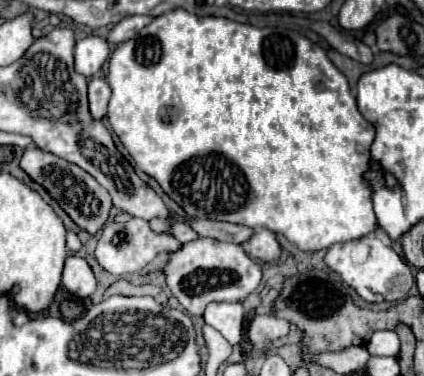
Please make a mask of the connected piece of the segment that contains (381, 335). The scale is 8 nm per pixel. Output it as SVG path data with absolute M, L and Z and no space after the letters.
M378 330L366 344L368 352L374 356L396 356L400 350L398 336L392 330Z

